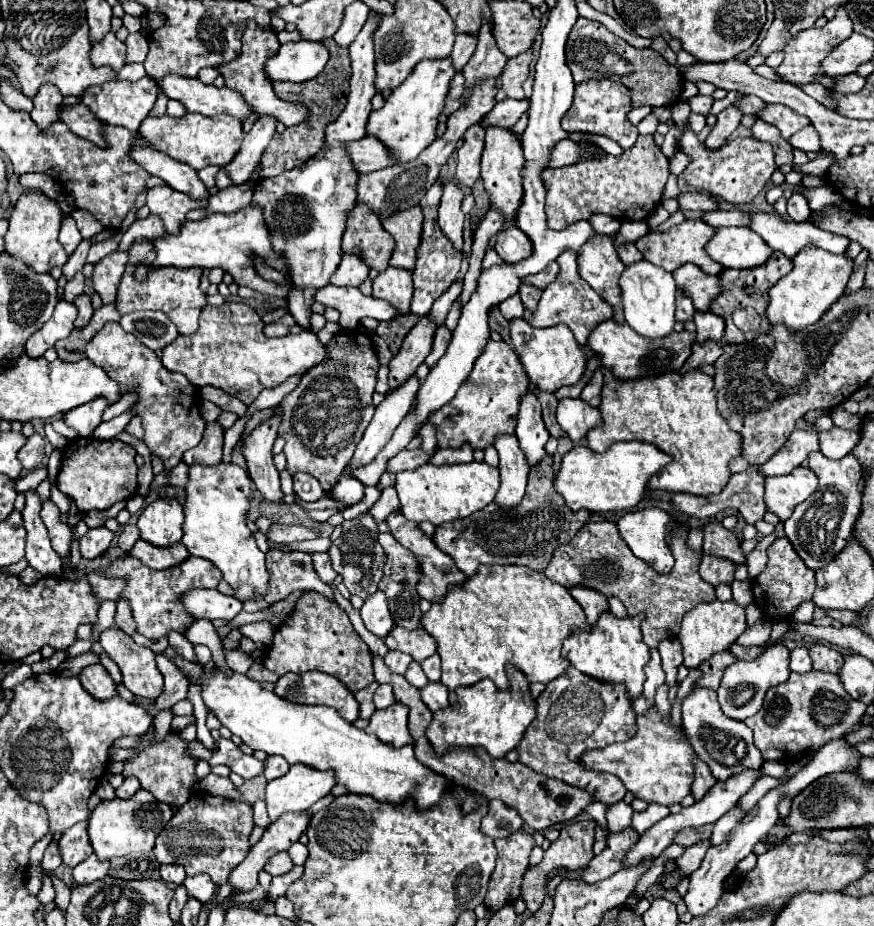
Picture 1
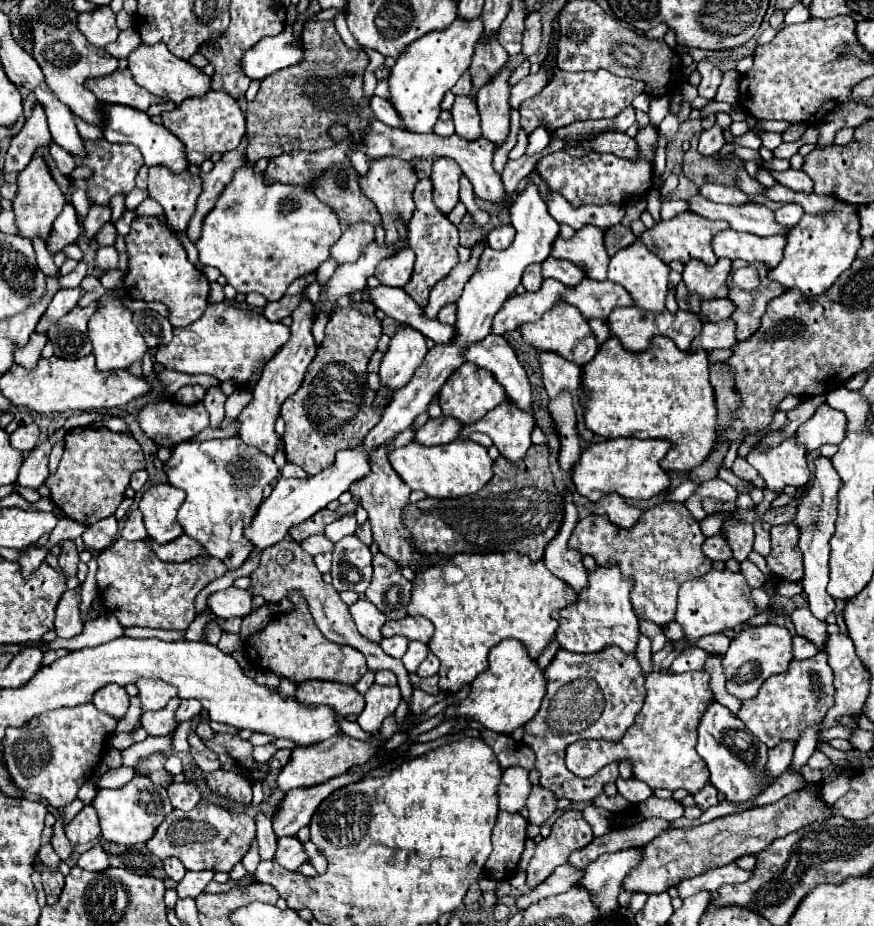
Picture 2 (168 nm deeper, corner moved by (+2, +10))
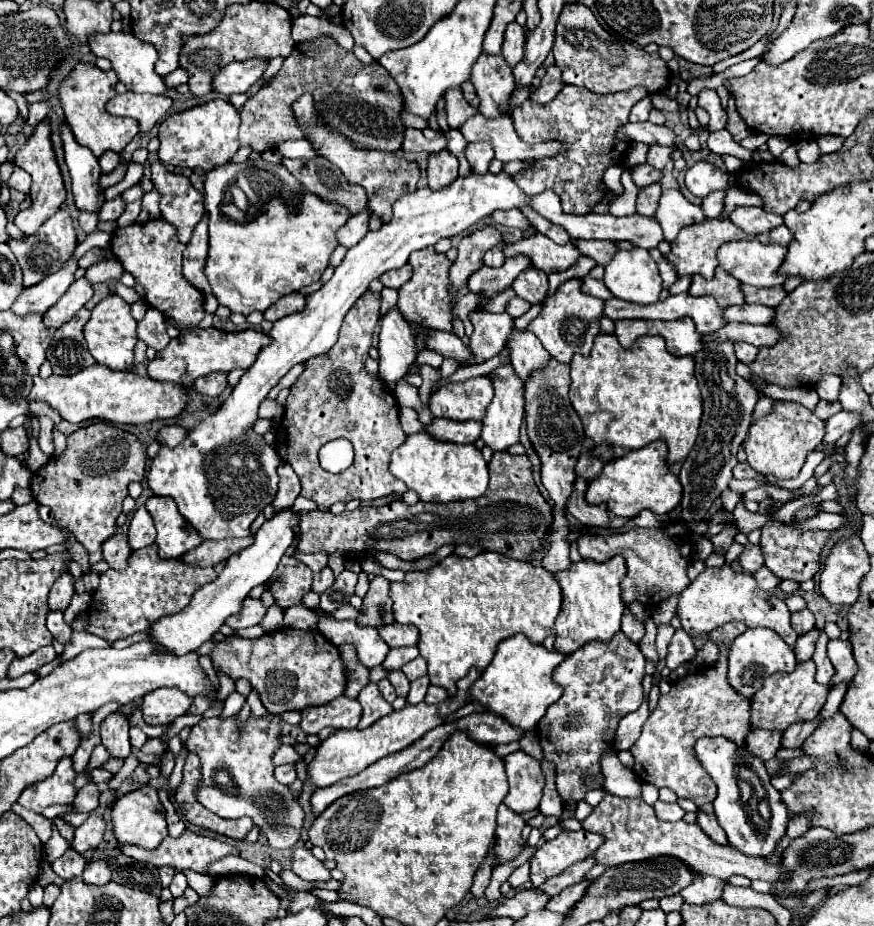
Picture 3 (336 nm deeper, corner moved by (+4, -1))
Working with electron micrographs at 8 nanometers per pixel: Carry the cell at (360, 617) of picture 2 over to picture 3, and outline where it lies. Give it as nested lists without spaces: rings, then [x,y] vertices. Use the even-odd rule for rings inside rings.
[[[322,619],[318,629],[332,641],[336,647],[338,645],[352,645],[358,653],[358,659],[364,667],[372,669],[384,661],[388,655],[390,647],[384,643],[384,639],[378,635],[376,627],[366,627],[358,625],[358,621],[336,621],[336,619]]]

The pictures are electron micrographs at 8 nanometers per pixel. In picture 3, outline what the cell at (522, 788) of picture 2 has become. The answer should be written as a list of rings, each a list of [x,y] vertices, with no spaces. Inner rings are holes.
[[[514,751],[504,757],[504,765],[510,783],[510,791],[504,797],[504,805],[514,813],[526,813],[536,809],[544,787],[540,761],[526,755],[524,751]]]

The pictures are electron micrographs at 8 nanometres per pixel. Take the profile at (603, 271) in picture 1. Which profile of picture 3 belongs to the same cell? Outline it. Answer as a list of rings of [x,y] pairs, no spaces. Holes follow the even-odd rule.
[[[544,235],[506,245],[504,253],[506,253],[506,257],[524,253],[532,259],[532,265],[544,273],[566,271],[580,259],[580,249],[576,249],[576,245],[572,241],[568,241],[566,245],[556,245],[556,243],[552,243],[552,239],[548,239]]]

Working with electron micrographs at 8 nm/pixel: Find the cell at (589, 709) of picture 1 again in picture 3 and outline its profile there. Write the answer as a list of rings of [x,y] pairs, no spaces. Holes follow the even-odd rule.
[[[618,633],[610,645],[590,641],[588,645],[584,645],[584,649],[578,649],[554,669],[552,679],[556,681],[556,685],[564,689],[564,693],[554,705],[548,707],[548,713],[538,723],[538,739],[544,751],[544,759],[552,761],[556,767],[556,789],[564,803],[582,801],[588,791],[604,787],[600,759],[608,751],[614,751],[614,737],[620,719],[636,711],[644,699],[644,689],[642,689],[644,665],[646,659],[638,649],[638,645],[634,645],[624,633]]]

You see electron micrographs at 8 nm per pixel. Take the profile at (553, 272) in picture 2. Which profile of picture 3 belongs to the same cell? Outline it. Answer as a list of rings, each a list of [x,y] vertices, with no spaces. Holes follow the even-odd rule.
[[[596,265],[586,277],[582,277],[582,293],[586,295],[592,295],[592,297],[600,297],[600,299],[610,299],[612,293],[608,293],[604,281],[602,281],[602,275],[604,275],[604,267]]]

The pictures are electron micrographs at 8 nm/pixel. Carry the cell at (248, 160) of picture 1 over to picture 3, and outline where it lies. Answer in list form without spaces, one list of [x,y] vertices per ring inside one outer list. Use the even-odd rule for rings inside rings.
[[[204,211],[204,217],[196,225],[190,243],[186,245],[184,251],[184,277],[192,281],[196,289],[202,293],[210,293],[210,285],[206,275],[202,273],[204,263],[206,263],[206,253],[208,253],[208,211]]]

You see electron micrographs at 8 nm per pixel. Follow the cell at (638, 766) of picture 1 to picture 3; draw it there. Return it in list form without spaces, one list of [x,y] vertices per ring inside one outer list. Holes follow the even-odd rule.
[[[730,623],[722,629],[714,629],[710,637],[712,641],[720,643],[720,659],[712,667],[708,667],[708,673],[698,671],[686,681],[672,683],[670,693],[658,699],[652,715],[642,725],[640,739],[630,747],[630,753],[634,757],[634,773],[640,777],[640,781],[652,783],[658,789],[668,787],[678,797],[690,799],[698,807],[714,801],[716,785],[708,777],[708,773],[704,773],[700,761],[696,759],[694,743],[706,735],[724,735],[740,745],[744,743],[744,737],[750,731],[750,701],[738,695],[726,679],[728,647],[732,639],[736,639],[744,631],[744,623]]]

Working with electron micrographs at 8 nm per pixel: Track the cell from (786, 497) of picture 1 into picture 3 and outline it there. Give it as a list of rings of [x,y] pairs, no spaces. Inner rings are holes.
[[[780,401],[770,415],[750,425],[744,447],[752,469],[756,469],[762,475],[774,475],[776,479],[784,481],[796,479],[800,475],[802,465],[806,463],[806,455],[820,445],[822,437],[824,437],[824,421],[814,417],[812,411],[800,403]]]

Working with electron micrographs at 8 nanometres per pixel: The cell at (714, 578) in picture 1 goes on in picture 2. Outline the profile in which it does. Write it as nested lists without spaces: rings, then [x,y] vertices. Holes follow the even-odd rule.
[[[718,532],[716,536],[706,538],[702,550],[704,550],[704,554],[706,554],[710,560],[722,560],[722,562],[726,562],[726,560],[732,558],[732,550],[730,550],[728,540],[726,540],[726,536],[724,536],[722,532]]]

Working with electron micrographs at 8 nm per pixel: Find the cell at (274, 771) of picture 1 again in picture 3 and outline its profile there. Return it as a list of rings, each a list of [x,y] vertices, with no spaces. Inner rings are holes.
[[[288,763],[280,765],[280,767],[274,769],[274,777],[276,777],[276,781],[290,785],[296,779],[296,769],[294,769],[294,765],[288,765]]]

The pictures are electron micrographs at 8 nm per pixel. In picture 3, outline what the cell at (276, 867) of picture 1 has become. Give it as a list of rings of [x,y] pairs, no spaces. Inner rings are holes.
[[[300,845],[294,849],[290,861],[292,861],[292,871],[306,881],[316,883],[316,881],[328,881],[330,879],[330,871],[322,865],[322,861],[318,861],[308,849],[304,849]]]

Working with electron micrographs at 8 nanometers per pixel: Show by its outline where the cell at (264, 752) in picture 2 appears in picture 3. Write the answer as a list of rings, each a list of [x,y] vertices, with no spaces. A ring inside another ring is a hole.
[[[282,745],[276,749],[276,753],[272,755],[272,763],[274,765],[282,765],[282,763],[294,763],[298,761],[300,755],[290,747],[290,745]]]

